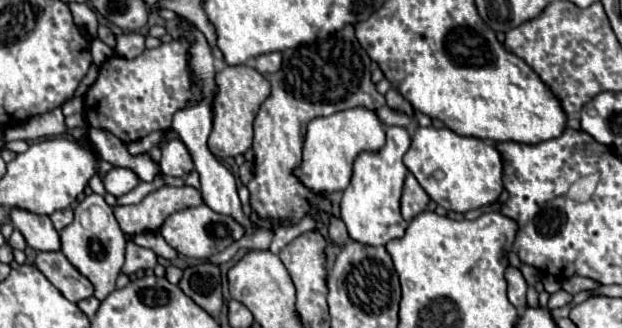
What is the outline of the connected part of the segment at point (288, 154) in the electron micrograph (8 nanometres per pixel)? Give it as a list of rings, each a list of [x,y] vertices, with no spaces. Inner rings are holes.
[[[345,26],[327,38],[285,50],[283,68],[267,76],[271,82],[271,94],[255,116],[255,176],[247,188],[251,190],[253,210],[263,220],[275,220],[271,222],[273,228],[299,222],[305,214],[309,214],[311,204],[315,204],[319,210],[331,208],[325,196],[309,192],[293,176],[293,168],[301,162],[301,146],[309,120],[357,106],[367,110],[385,106],[385,96],[381,96],[371,82],[369,64],[371,60],[357,42],[353,26]]]

